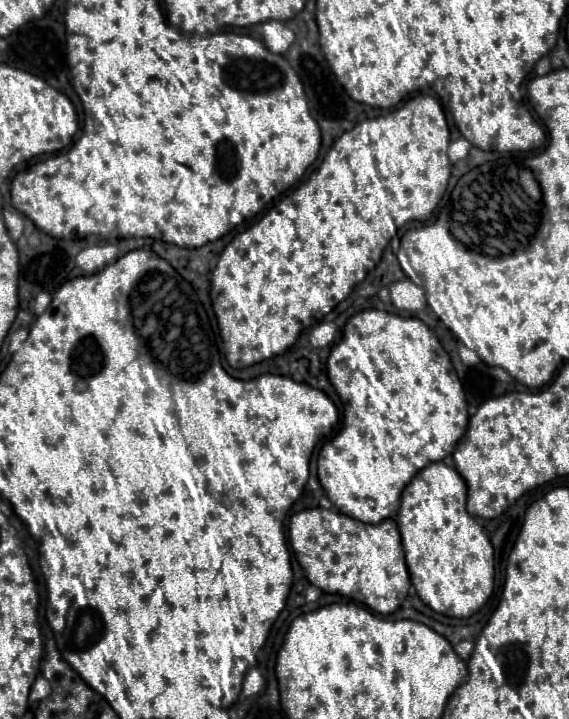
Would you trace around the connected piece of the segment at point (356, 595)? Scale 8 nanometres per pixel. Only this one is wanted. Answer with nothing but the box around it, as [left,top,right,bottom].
[289,508,411,614]

